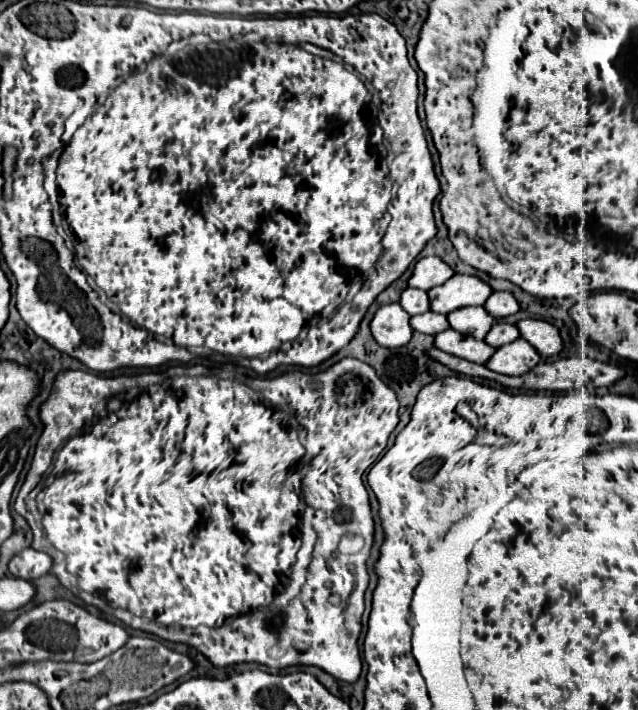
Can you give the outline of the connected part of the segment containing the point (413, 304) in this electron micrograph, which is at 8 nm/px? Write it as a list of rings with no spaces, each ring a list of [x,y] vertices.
[[[407,288],[403,294],[401,294],[401,306],[405,308],[405,312],[409,312],[411,316],[415,314],[423,314],[423,312],[429,312],[431,306],[429,306],[429,296],[425,290],[417,290],[417,288]]]

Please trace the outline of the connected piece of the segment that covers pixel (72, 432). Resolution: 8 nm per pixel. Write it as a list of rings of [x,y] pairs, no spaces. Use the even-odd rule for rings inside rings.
[[[343,358],[341,362],[337,362],[335,366],[331,366],[325,372],[317,372],[317,374],[289,372],[289,374],[277,378],[277,380],[263,380],[263,382],[274,382],[274,384],[271,385],[269,390],[262,391],[261,396],[259,392],[255,392],[247,384],[237,384],[233,380],[223,380],[223,378],[217,378],[217,376],[189,376],[187,370],[181,368],[181,366],[171,366],[165,372],[147,372],[135,376],[117,376],[117,378],[102,376],[89,370],[61,372],[55,380],[53,394],[41,406],[41,420],[45,424],[45,430],[43,430],[43,434],[37,442],[37,450],[35,450],[35,456],[33,456],[31,470],[27,474],[25,484],[21,486],[21,492],[18,493],[13,508],[22,517],[27,518],[32,532],[35,532],[33,548],[49,552],[53,556],[53,560],[55,560],[53,574],[59,578],[59,582],[65,588],[75,590],[79,594],[79,598],[83,598],[87,604],[95,604],[103,610],[109,610],[109,606],[111,606],[113,616],[117,620],[121,620],[123,624],[127,624],[131,628],[145,630],[145,632],[151,632],[151,634],[157,634],[165,640],[185,642],[189,646],[195,646],[215,666],[229,666],[229,664],[237,664],[237,662],[261,662],[261,664],[267,664],[269,668],[285,668],[285,666],[295,666],[295,664],[307,664],[307,666],[319,666],[319,668],[323,668],[325,672],[329,672],[331,676],[335,676],[343,682],[355,682],[361,674],[361,664],[363,664],[357,640],[359,640],[359,632],[361,632],[361,614],[363,614],[363,608],[365,608],[363,594],[365,594],[365,588],[369,586],[369,574],[367,574],[365,562],[369,558],[369,550],[371,550],[371,544],[373,544],[373,518],[371,518],[371,508],[369,508],[369,496],[367,496],[367,490],[363,486],[361,476],[373,462],[377,462],[379,454],[385,450],[389,434],[393,432],[393,428],[399,422],[399,416],[397,416],[399,402],[397,402],[395,392],[379,380],[379,376],[373,372],[373,368],[369,364],[357,360],[357,358]],[[301,444],[307,450],[313,448],[309,452],[315,452],[309,460],[307,472],[305,472],[303,482],[301,482],[301,490],[303,490],[303,496],[305,496],[305,502],[307,502],[307,508],[309,508],[304,513],[305,502],[303,502],[299,486],[295,482],[291,484],[291,480],[283,480],[285,476],[295,472],[295,466],[303,458],[305,448]],[[49,468],[51,468],[51,476],[47,478],[45,488],[41,490],[41,500],[39,500],[41,512],[45,516],[45,520],[43,520],[45,528],[43,528],[41,524],[37,524],[31,510],[26,508],[25,500],[27,500],[29,492],[33,490],[33,484],[39,484]],[[349,532],[359,534],[365,540],[363,550],[357,552],[357,554],[341,554],[339,552],[339,542],[341,542],[343,534],[349,534]],[[63,552],[67,554],[69,572],[77,574],[79,578],[67,572]],[[91,592],[95,592],[95,594],[107,592],[107,600],[101,600],[101,596],[95,596]]]

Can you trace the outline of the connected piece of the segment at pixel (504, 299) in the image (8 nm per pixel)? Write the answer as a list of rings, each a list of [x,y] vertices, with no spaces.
[[[493,292],[485,302],[485,308],[489,310],[489,314],[493,314],[499,320],[519,312],[519,302],[511,292]]]

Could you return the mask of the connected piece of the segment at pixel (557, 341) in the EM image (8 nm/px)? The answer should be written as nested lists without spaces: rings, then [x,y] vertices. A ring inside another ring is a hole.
[[[525,318],[517,322],[517,328],[521,332],[521,338],[525,338],[543,358],[555,356],[563,350],[563,338],[559,330],[545,320]]]

